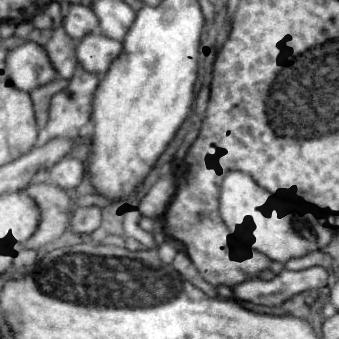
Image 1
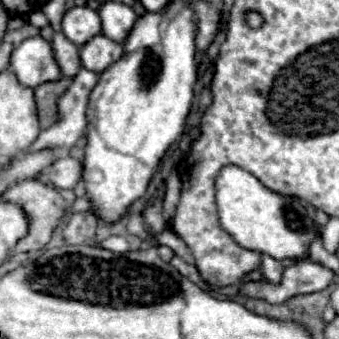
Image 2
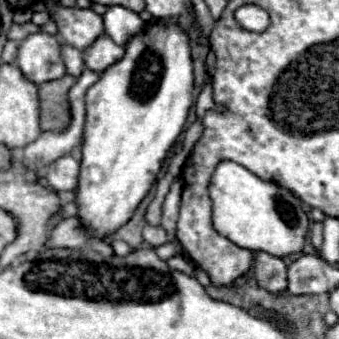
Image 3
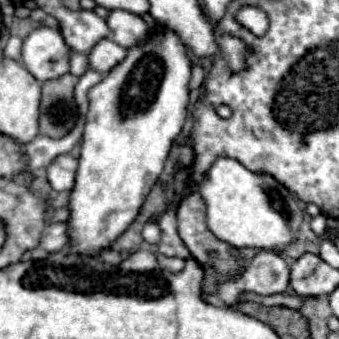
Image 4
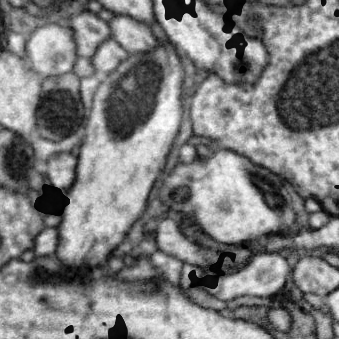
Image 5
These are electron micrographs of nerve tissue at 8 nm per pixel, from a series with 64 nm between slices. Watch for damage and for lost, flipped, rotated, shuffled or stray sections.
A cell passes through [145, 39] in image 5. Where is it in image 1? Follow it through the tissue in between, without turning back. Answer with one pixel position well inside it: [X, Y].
[116, 18]

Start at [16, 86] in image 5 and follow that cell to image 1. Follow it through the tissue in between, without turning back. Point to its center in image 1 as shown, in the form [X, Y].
[11, 127]

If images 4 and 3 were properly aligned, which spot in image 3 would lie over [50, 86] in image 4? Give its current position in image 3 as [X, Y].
[50, 86]

